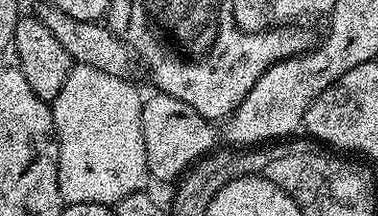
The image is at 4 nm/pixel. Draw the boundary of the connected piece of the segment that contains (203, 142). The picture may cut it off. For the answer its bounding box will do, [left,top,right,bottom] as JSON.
[141,92,218,182]

